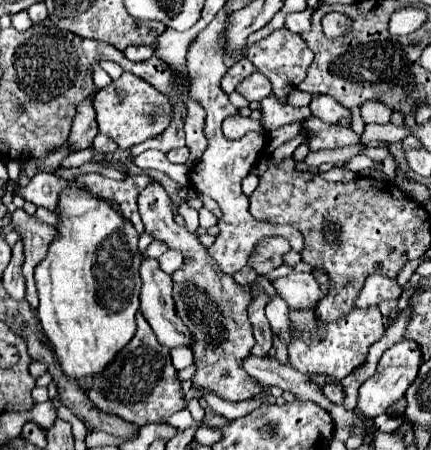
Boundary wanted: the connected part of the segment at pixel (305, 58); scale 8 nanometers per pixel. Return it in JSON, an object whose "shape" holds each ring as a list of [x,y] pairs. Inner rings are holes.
{"shape":[[[279,28],[273,34],[269,34],[267,38],[251,44],[247,50],[247,58],[253,62],[257,72],[261,72],[263,76],[269,78],[269,82],[273,86],[271,94],[279,102],[285,102],[287,96],[305,80],[305,72],[313,62],[313,52],[305,46],[305,42],[301,40],[299,34],[293,34],[287,28]]]}

